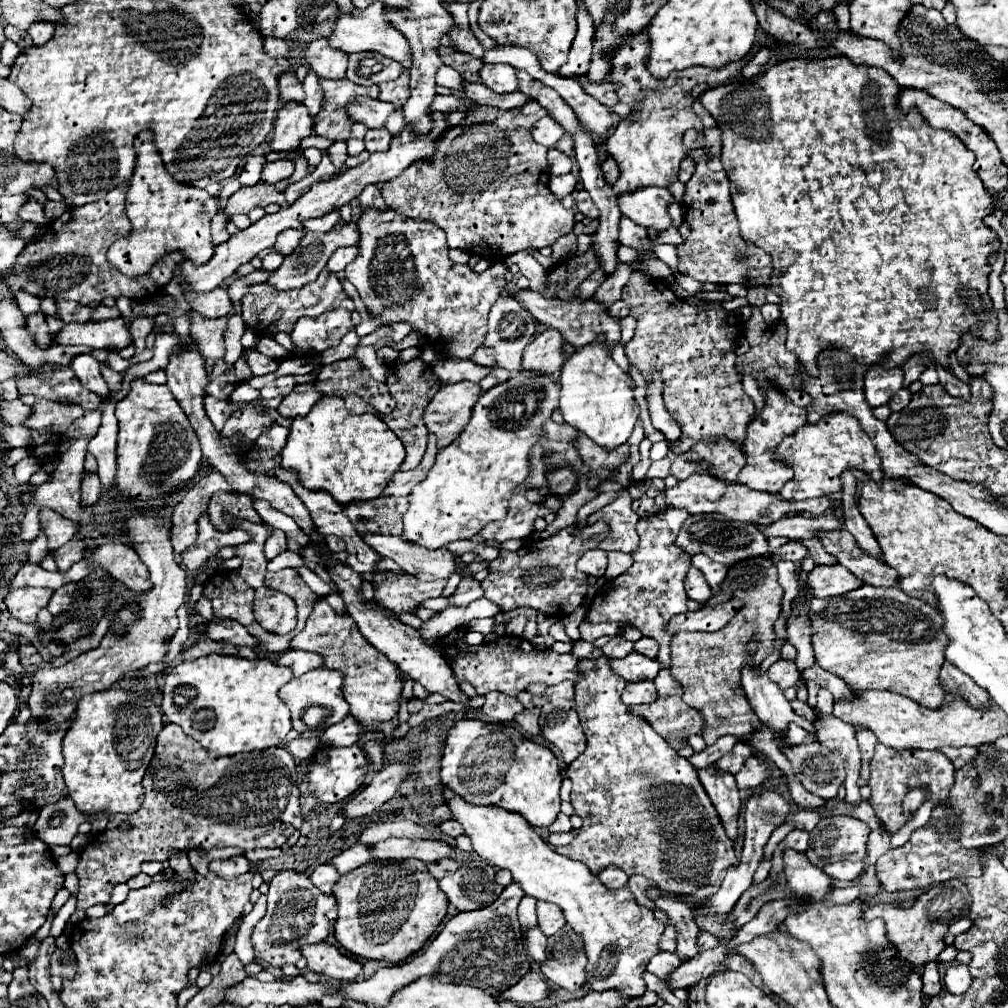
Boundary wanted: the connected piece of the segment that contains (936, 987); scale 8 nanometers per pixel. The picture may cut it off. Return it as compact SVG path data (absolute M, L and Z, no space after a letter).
M929 961L927 965L923 965L921 979L923 979L923 993L927 997L933 997L933 995L937 995L941 991L941 977L939 977L935 961Z

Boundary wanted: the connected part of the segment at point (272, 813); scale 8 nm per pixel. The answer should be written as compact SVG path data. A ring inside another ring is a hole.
M167 723L157 739L157 749L151 759L151 767L147 767L147 775L143 777L145 799L139 811L131 815L111 815L109 825L103 835L97 835L79 855L77 877L79 877L79 893L77 893L77 909L87 909L95 903L109 903L111 889L117 883L125 883L129 877L139 873L139 865L143 861L165 861L169 859L169 851L189 851L193 847L203 849L223 849L223 847L239 847L239 849L259 849L259 847L281 847L289 839L295 829L301 827L301 811L299 811L299 789L297 789L297 761L283 747L283 757L275 755L277 749L267 751L251 751L239 753L231 757L217 757L213 751L207 751L195 739L183 733L181 727ZM121 821L129 821L133 829L129 833L121 833L117 825Z

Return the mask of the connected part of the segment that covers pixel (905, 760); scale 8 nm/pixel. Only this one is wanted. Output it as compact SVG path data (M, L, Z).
M881 743L875 747L875 755L871 759L871 807L875 809L875 815L881 819L883 827L889 831L897 831L905 825L907 819L903 819L899 811L899 801L903 799L907 787L915 787L915 783L923 783L927 787L927 799L933 799L935 803L943 803L949 795L953 777L955 777L955 767L953 763L941 753L941 751L921 751L921 749L891 749Z

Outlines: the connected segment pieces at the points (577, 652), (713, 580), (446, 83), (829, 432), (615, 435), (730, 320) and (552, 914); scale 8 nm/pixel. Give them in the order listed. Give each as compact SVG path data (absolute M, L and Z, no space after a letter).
M577 639L573 641L573 651L571 651L575 657L585 657L585 659L593 659L593 657L599 657L601 655L601 649L595 649L591 643L583 641L583 639Z
M703 553L693 555L693 557L691 557L691 565L697 567L697 569L705 575L705 579L707 579L707 583L711 585L713 591L719 589L719 583L723 583L725 573L727 573L727 567L725 567L725 565L715 563L713 559L707 559L707 555L703 555Z
M441 67L437 71L437 85L443 85L443 87L449 87L453 91L463 91L465 89L465 79L459 75L459 71L455 71L453 67Z
M831 413L819 419L815 425L805 423L801 429L797 429L793 435L785 437L777 449L775 449L775 461L787 463L795 471L793 479L785 483L785 487L779 491L781 497L793 497L795 501L801 499L813 499L831 495L835 501L835 515L843 519L841 515L841 481L837 479L845 469L861 469L869 473L875 481L883 479L881 461L877 457L877 451L867 437L867 433L859 427L859 421L853 419L847 413Z
M599 333L591 343L575 349L561 367L559 409L563 413L563 419L605 449L615 449L617 445L623 445L633 433L633 427L639 419L639 405L633 397L631 383L631 373L623 371L611 359L605 335Z
M633 271L629 283L623 287L621 299L631 305L631 317L637 321L633 339L625 345L629 363L649 381L657 371L663 377L663 401L665 409L681 427L681 437L675 443L669 443L673 453L685 453L695 443L707 437L725 435L731 441L743 441L745 429L755 415L755 405L741 387L741 379L735 371L735 345L737 345L737 315L727 313L717 301L705 301L703 305L691 305L685 299L677 299L669 287L661 287L649 281L641 271Z
M537 901L537 917L539 917L541 931L547 937L555 935L565 925L565 915L563 915L563 911L555 903Z

